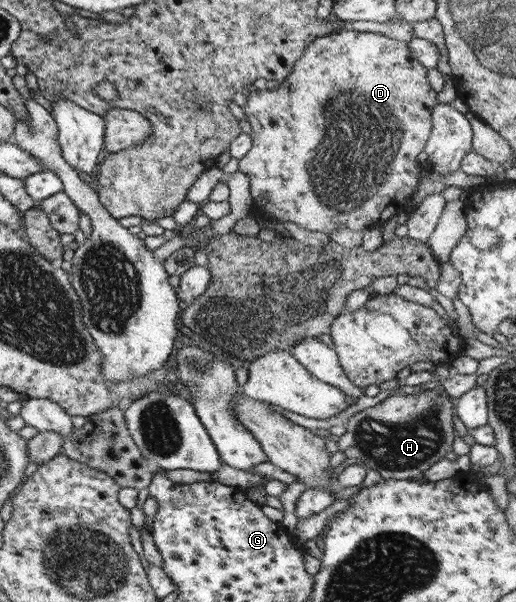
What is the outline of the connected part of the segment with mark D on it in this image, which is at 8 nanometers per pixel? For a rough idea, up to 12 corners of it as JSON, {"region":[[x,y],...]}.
{"region":[[315,38],[246,92],[253,217],[409,213],[437,93],[406,41]]}

